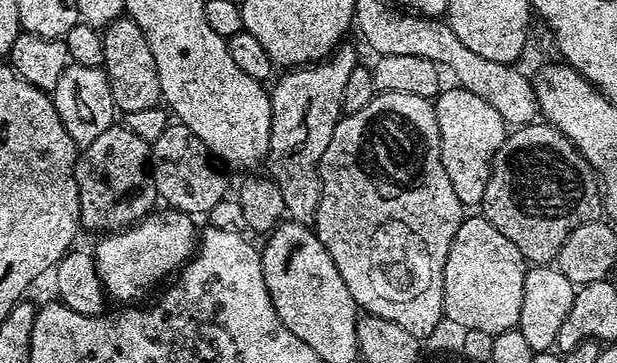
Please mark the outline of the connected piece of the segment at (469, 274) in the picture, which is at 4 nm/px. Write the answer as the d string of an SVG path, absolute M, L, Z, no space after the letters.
M468 215L461 222L457 234L453 234L453 242L449 246L449 254L445 258L443 271L443 314L449 321L460 324L460 329L485 330L490 336L516 327L521 318L521 298L525 290L525 274L529 264L523 259L521 250L493 226L486 216Z

